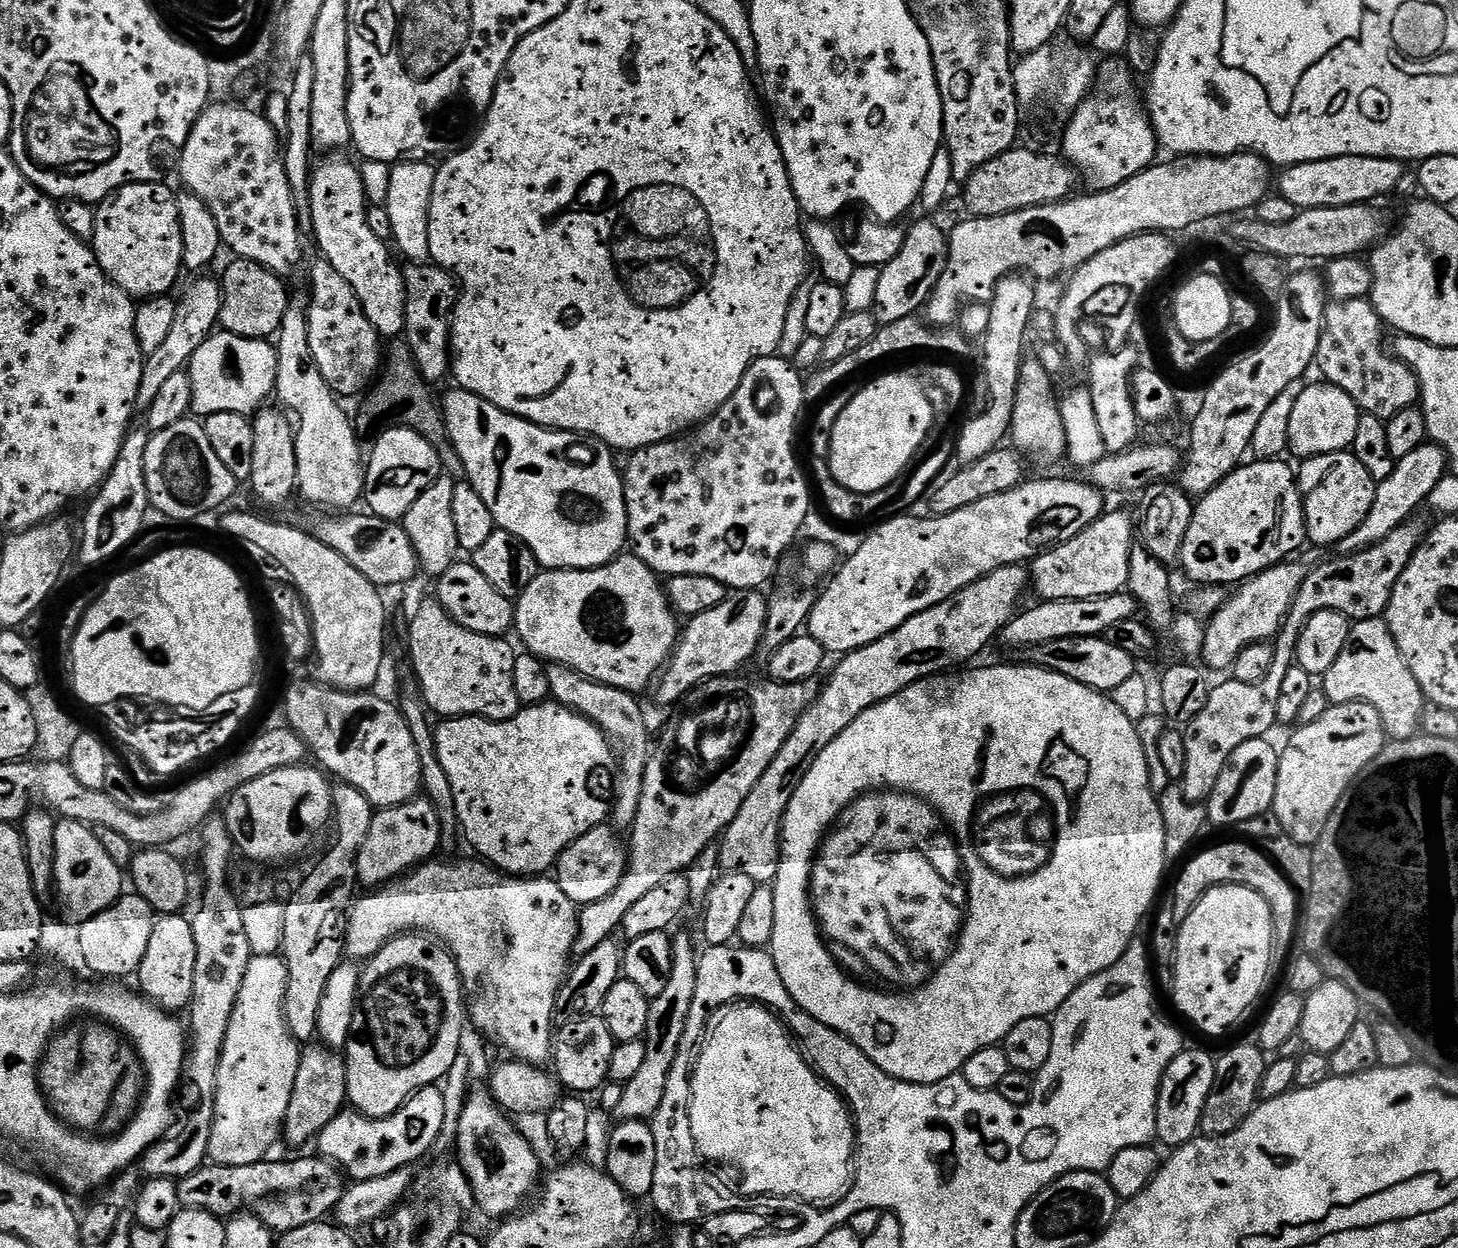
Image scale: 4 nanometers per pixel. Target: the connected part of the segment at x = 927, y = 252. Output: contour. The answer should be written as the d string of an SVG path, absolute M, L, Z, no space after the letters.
M924 219L928 220L920 220L912 229L907 229L902 250L898 250L898 258L879 269L876 304L880 309L875 309L874 315L881 325L917 315L927 305L936 283L942 278L948 261L948 236L932 221L934 219Z

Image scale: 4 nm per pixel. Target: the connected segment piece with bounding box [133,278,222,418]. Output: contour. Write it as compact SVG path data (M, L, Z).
M196 278L192 285L185 290L176 300L176 309L174 310L174 323L170 329L170 335L166 337L166 342L158 350L154 350L154 354L150 354L144 361L144 373L142 374L142 382L138 386L138 394L133 404L133 413L137 417L145 417L154 397L162 391L162 386L167 382L173 374L185 371L188 364L192 361L194 350L198 350L198 346L202 346L202 342L206 342L206 338L217 331L220 322L220 307L222 306L222 298L220 297L220 280L200 280L204 278Z

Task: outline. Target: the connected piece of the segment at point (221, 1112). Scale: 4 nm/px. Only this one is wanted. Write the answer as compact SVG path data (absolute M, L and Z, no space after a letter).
M279 955L253 956L250 966L246 966L246 978L242 980L242 990L238 990L238 1002L234 1002L230 1030L226 1030L226 1042L218 1062L214 1126L208 1147L208 1160L213 1164L250 1166L265 1159L271 1153L268 1151L276 1143L281 1143L286 1110L290 1110L290 1094L294 1094L294 1078L298 1078L302 1051L286 1026L284 999L287 985L288 971Z

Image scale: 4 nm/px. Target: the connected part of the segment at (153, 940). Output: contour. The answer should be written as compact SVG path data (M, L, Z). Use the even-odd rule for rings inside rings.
M184 914L175 916L161 915L154 926L154 934L150 934L150 947L146 949L146 958L142 958L142 966L138 973L139 991L153 1004L165 1012L180 1014L192 1002L194 990L194 930L191 919Z

